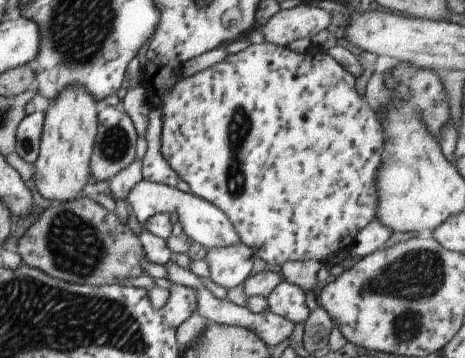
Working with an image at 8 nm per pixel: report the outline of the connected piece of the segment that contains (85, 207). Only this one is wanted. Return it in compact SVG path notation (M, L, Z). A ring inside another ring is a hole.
M77 196L75 200L57 203L45 208L35 224L27 228L18 242L18 253L23 264L47 273L56 279L80 285L100 287L103 285L121 285L133 278L142 276L145 250L137 234L125 226L115 212L99 205L93 199Z

